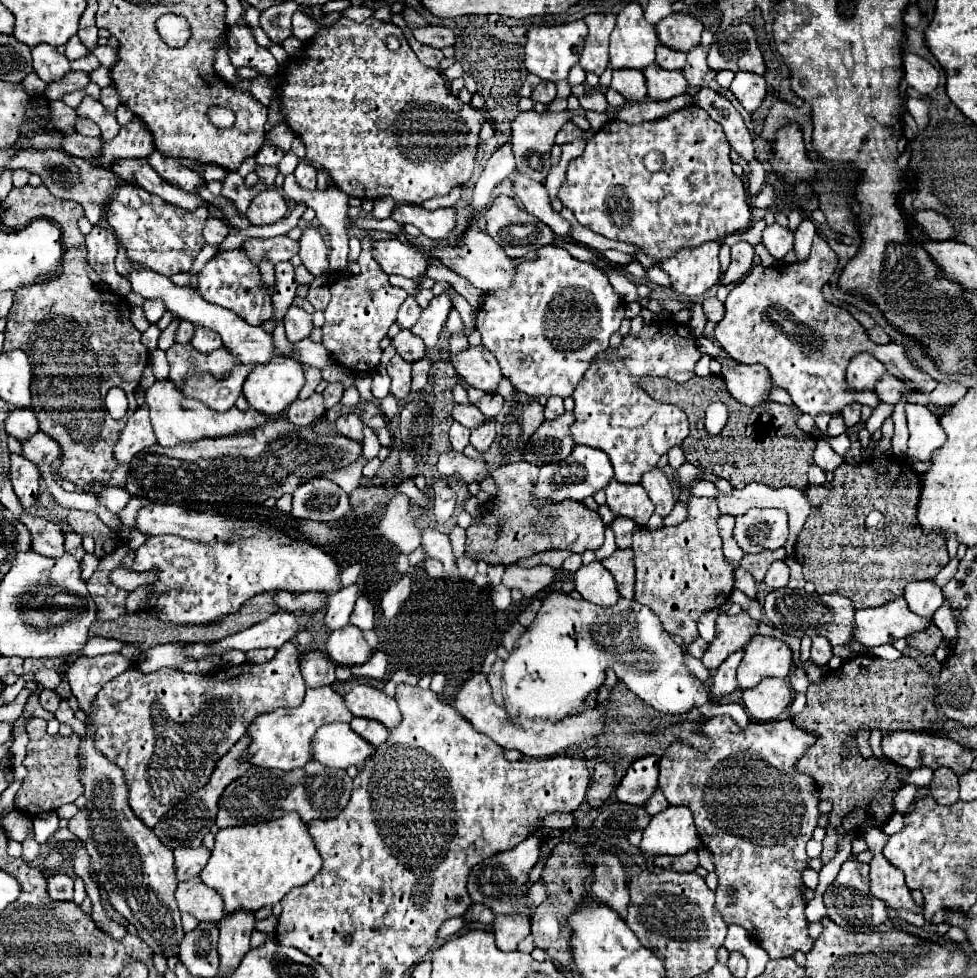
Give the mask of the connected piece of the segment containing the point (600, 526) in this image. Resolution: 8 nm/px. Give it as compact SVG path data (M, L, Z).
M517 462L495 470L493 480L497 486L495 500L481 506L481 520L467 528L465 554L487 564L515 564L521 558L529 558L545 550L569 550L583 554L585 550L597 550L603 544L605 524L595 510L589 510L583 502L571 498L563 502L543 502L533 496L539 468L529 462Z

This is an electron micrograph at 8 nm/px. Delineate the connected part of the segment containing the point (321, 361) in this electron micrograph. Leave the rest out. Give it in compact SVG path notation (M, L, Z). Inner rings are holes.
M303 338L303 340L295 342L293 344L293 354L303 366L313 366L313 368L323 370L329 364L327 350L321 344L317 344L309 338Z

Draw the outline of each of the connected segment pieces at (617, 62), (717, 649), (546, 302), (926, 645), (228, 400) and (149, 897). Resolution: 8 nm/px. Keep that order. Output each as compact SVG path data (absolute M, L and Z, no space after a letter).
M627 4L619 16L609 44L609 64L613 70L643 70L655 62L659 40L655 26L643 18L639 4Z
M719 612L715 640L709 644L701 662L709 670L715 670L723 660L727 660L729 654L733 654L735 650L741 650L749 642L749 638L755 634L779 636L779 632L773 626L753 620L747 612L741 612L737 616L729 616L725 612Z
M543 246L537 254L537 260L521 262L517 266L517 278L511 290L495 290L487 294L477 314L477 330L481 332L483 346L499 360L503 376L509 378L519 392L525 392L531 398L567 398L589 370L593 358L609 348L611 334L619 330L621 320L625 318L623 300L599 268L573 258L567 248Z
M929 626L927 632L923 632L923 634L911 634L907 638L907 642L909 642L909 646L921 650L923 654L933 656L937 646L943 642L943 636L941 636L941 630L937 626Z
M237 364L223 378L215 378L213 374L201 374L197 382L195 382L195 370L189 370L183 380L183 388L179 390L185 398L199 400L211 410L223 412L235 406L235 400L241 396L243 382L251 370L253 364Z
M89 728L87 738L81 740L81 766L87 804L69 820L69 830L83 840L85 850L91 856L91 870L97 872L99 882L107 888L115 910L135 926L137 936L147 942L153 952L163 954L165 958L177 956L185 932L175 902L177 872L173 852L159 842L149 826L135 818L133 810L127 806L123 772L95 750L93 732Z

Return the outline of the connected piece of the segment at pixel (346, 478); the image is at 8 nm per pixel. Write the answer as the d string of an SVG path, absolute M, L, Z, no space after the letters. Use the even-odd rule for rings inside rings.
M361 454L353 464L345 466L345 468L341 468L341 470L337 470L337 472L324 473L320 477L337 482L347 494L351 494L351 492L359 486L359 482L361 482L361 470L363 470L365 462L367 462L367 460L365 460L365 456Z

